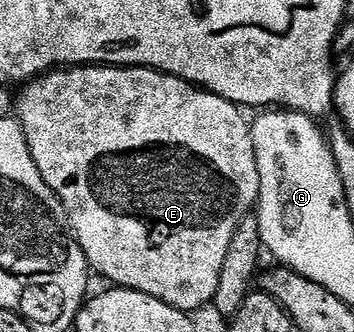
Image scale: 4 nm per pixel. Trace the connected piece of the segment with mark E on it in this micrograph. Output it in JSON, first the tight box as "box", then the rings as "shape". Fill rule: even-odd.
{"box":[16,63,260,311],"shape":[[[93,63],[91,65],[82,65],[79,67],[61,67],[51,73],[44,74],[43,77],[36,78],[35,81],[27,82],[19,90],[20,98],[16,101],[16,117],[20,120],[19,132],[22,134],[24,144],[26,146],[27,156],[32,158],[35,172],[42,175],[42,179],[50,187],[50,191],[56,193],[62,206],[63,216],[68,216],[66,220],[67,228],[76,239],[76,244],[80,245],[85,253],[85,259],[93,270],[96,269],[104,277],[109,277],[113,286],[122,289],[133,289],[139,293],[150,295],[154,299],[158,299],[162,303],[166,303],[175,309],[183,309],[185,311],[193,311],[192,309],[200,309],[204,304],[211,302],[215,298],[218,291],[218,275],[222,275],[222,263],[226,259],[226,251],[230,247],[230,239],[234,239],[234,231],[238,231],[238,223],[242,223],[244,217],[249,216],[257,208],[260,200],[260,176],[258,175],[258,163],[254,155],[254,143],[252,142],[252,130],[250,121],[243,117],[241,106],[234,104],[233,101],[222,99],[218,95],[209,93],[207,89],[202,89],[183,81],[180,77],[172,77],[168,73],[159,73],[156,69],[145,69],[143,67],[121,67],[118,65],[106,65],[103,63]]]}

